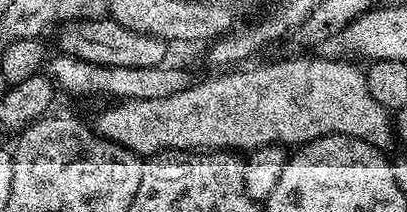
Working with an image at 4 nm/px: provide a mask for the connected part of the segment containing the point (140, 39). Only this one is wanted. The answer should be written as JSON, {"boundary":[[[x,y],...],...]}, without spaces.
{"boundary":[[[110,16],[80,22],[67,20],[62,24],[64,26],[59,30],[59,48],[57,48],[60,55],[113,68],[153,68],[168,61],[169,46],[163,39],[125,28]]]}

